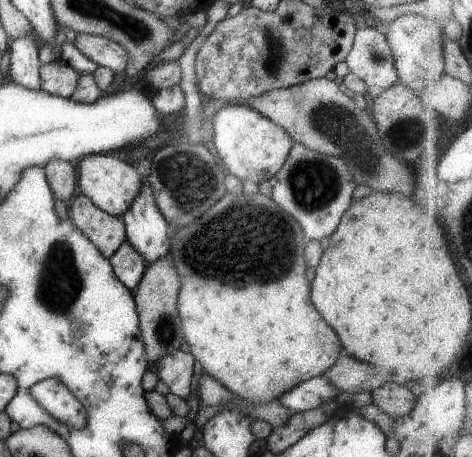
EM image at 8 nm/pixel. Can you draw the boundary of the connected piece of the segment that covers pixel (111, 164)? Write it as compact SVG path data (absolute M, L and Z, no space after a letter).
M112 154L86 155L77 163L78 172L80 172L78 182L80 182L81 194L90 198L100 210L112 214L112 216L121 217L142 192L145 173L137 164L124 162Z

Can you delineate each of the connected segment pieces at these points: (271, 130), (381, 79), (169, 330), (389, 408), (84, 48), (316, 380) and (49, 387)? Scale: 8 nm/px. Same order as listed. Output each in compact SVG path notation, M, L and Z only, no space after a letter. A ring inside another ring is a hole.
M224 104L214 114L211 123L214 128L213 143L221 165L226 173L233 174L241 181L248 180L257 185L269 182L282 170L294 146L294 140L282 126L274 124L270 118L246 104Z
M374 25L356 31L352 50L350 50L345 61L350 72L358 76L360 80L364 80L370 96L378 97L384 90L397 82L398 74L394 68L392 48L390 48L385 34L378 32Z
M164 254L164 256L160 256L160 260L147 266L140 284L134 291L135 305L139 314L140 334L142 334L149 369L154 369L160 358L178 350L184 342L182 318L178 312L180 290L182 290L182 280L178 276L176 266L174 266L172 258L168 254Z
M390 382L384 383L376 390L373 390L373 403L388 414L390 418L400 418L412 412L412 408L416 404L415 391L409 384Z
M76 34L74 46L98 66L111 68L115 73L126 71L128 50L124 46L102 36Z
M320 375L298 384L296 388L288 390L277 400L282 406L296 413L322 406L324 402L337 395L338 390L332 386L332 382L326 376Z
M53 376L30 387L30 396L60 424L68 428L84 428L88 414L84 404L66 388L66 384Z

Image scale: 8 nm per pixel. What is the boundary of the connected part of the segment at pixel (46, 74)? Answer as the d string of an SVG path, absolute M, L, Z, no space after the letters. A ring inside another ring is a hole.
M61 57L41 65L39 73L40 88L54 96L71 98L80 82L80 73Z

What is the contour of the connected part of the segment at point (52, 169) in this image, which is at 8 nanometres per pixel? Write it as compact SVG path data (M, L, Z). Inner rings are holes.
M52 158L46 166L46 180L54 192L54 200L68 202L76 192L76 167L74 163Z

